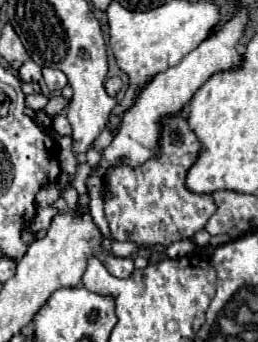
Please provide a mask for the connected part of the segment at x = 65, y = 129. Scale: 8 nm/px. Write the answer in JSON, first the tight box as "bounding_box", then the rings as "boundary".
{"bounding_box":[51,115,71,135],"boundary":[[[55,115],[55,117],[51,119],[51,125],[53,125],[53,129],[55,129],[59,135],[71,135],[71,125],[69,125],[69,121],[67,121],[65,115]]]}

